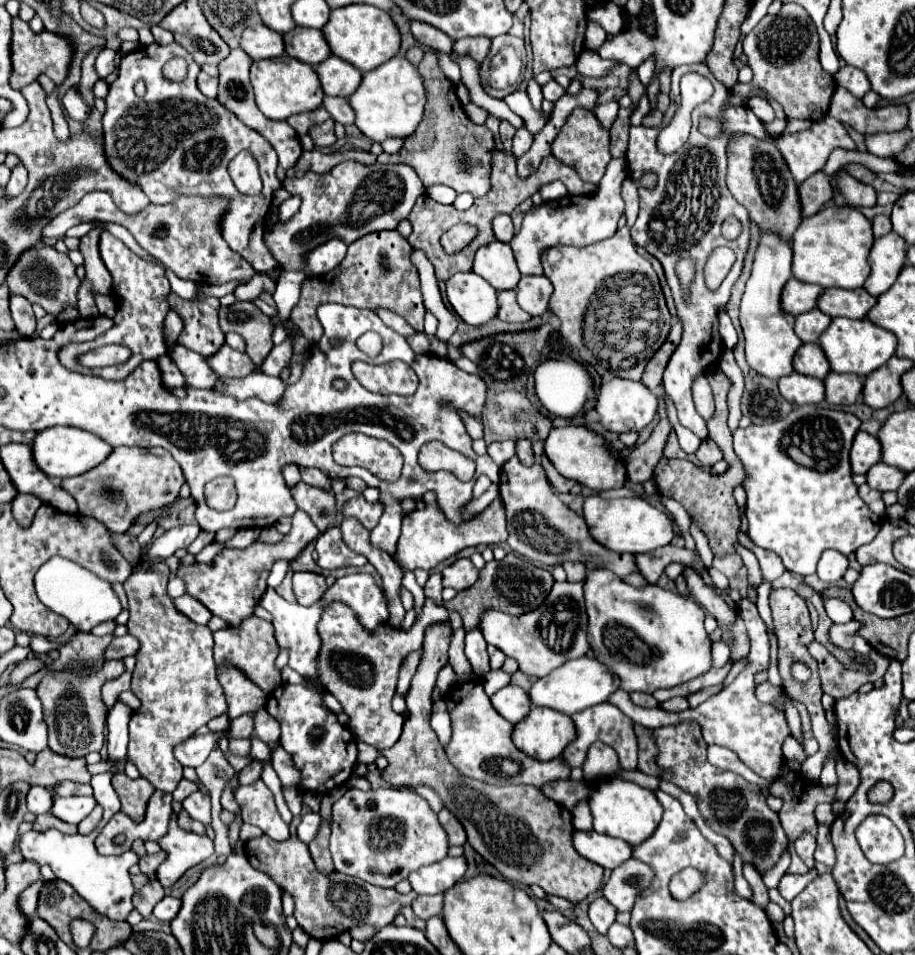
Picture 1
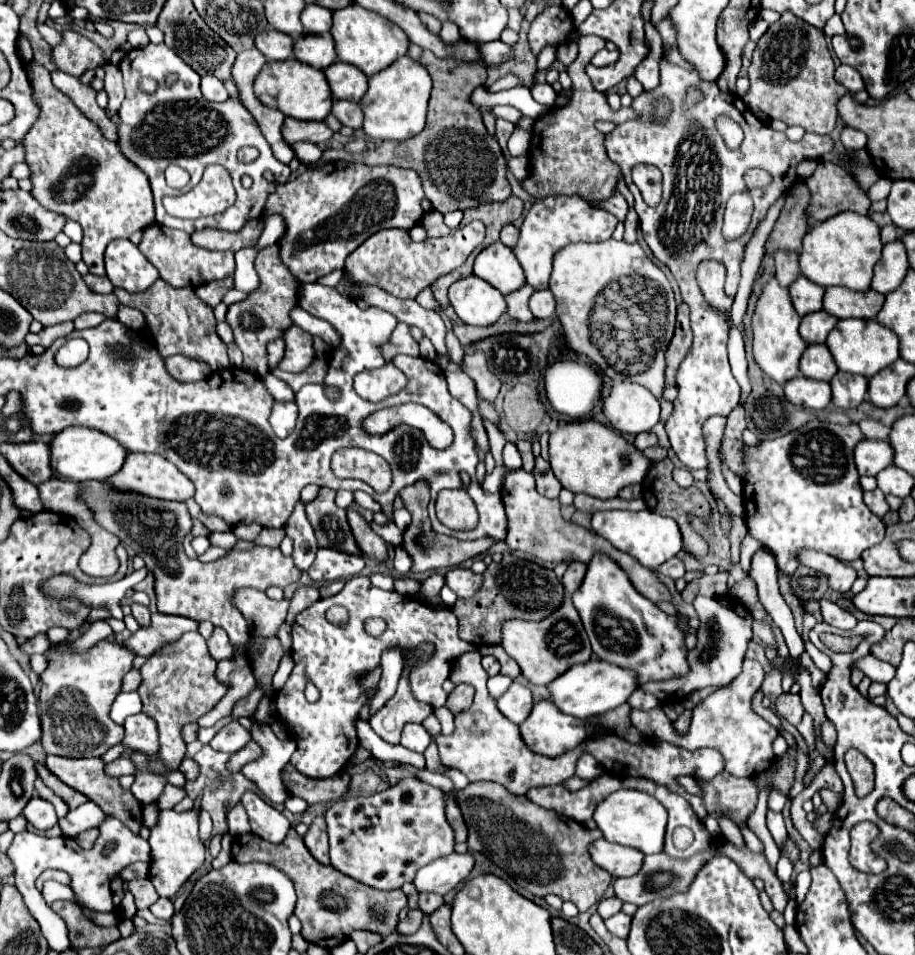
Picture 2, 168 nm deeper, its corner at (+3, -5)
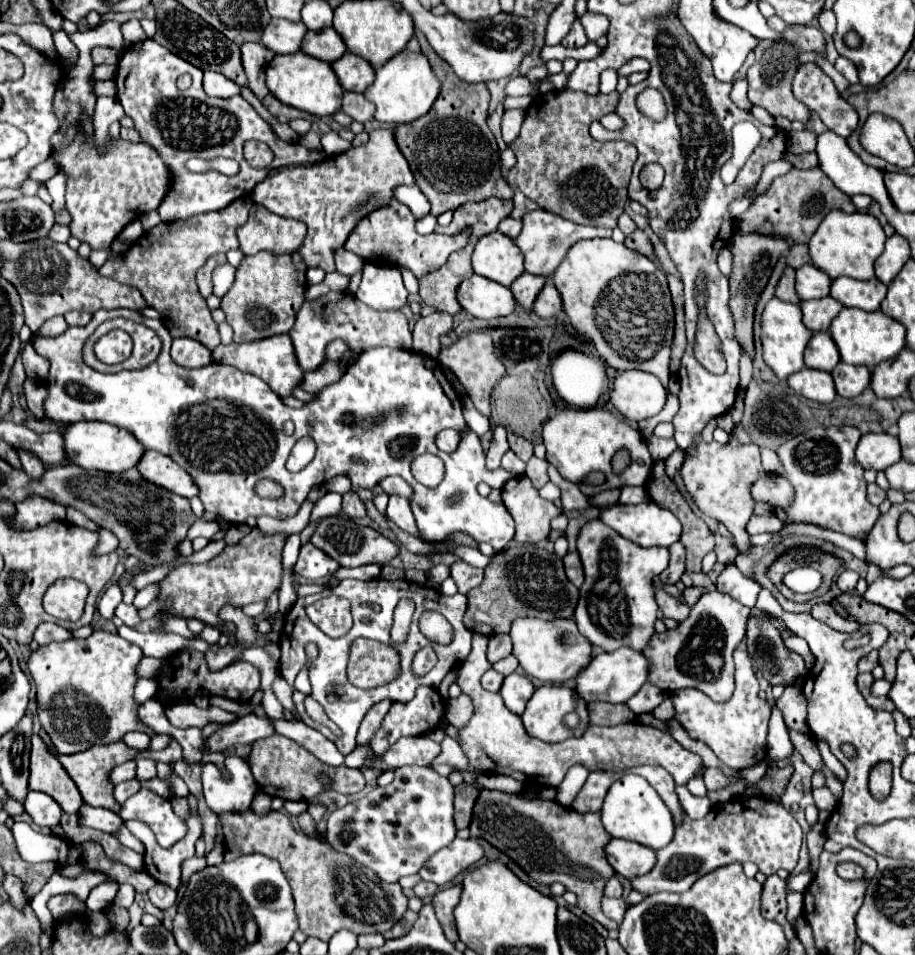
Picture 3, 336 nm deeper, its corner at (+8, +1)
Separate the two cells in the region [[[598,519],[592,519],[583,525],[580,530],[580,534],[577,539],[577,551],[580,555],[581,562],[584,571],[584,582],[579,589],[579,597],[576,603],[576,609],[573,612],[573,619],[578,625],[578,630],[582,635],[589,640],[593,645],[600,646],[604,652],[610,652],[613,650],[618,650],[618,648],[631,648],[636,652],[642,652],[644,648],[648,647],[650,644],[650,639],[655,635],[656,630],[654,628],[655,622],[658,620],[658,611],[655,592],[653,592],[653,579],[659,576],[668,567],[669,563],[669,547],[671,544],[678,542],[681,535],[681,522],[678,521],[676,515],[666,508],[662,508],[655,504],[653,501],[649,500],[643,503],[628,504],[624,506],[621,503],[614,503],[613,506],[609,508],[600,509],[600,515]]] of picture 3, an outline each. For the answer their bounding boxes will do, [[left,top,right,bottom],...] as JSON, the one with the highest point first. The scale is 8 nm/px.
[[597,500,681,548],[573,519,669,652]]

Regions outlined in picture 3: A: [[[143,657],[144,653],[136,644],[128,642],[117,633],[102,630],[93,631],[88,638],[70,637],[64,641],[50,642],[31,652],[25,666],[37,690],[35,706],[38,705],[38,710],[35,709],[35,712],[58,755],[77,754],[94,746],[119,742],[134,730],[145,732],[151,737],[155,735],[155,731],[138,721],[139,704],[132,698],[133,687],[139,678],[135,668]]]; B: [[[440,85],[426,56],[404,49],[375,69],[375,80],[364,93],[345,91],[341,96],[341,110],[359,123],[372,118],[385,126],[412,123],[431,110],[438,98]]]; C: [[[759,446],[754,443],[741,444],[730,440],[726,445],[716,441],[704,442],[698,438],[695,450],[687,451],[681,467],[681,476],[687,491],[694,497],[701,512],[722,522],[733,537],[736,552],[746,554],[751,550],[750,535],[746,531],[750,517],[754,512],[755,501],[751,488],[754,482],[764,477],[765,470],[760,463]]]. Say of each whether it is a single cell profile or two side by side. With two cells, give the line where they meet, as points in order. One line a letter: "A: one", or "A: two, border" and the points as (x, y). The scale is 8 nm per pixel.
A: one
B: two, border (363, 93), (375, 108), (372, 114), (373, 117)
C: one

